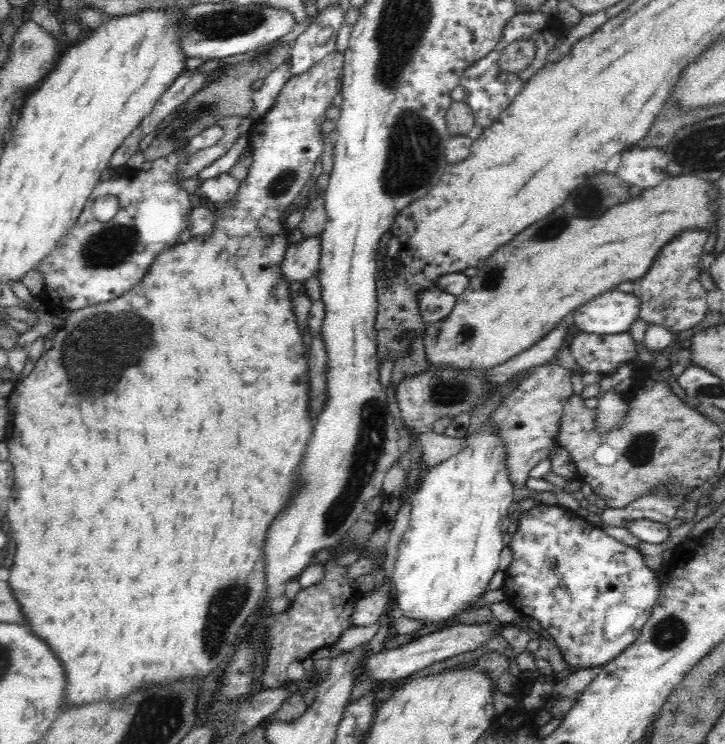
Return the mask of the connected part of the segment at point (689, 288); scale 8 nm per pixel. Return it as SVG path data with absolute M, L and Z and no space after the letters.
M688 230L676 236L676 240L668 242L658 258L654 260L652 268L635 281L620 283L616 290L633 294L640 299L638 318L648 325L665 326L670 332L678 333L682 330L694 328L704 320L709 311L706 305L706 291L698 281L698 260L702 256L708 232L706 230Z

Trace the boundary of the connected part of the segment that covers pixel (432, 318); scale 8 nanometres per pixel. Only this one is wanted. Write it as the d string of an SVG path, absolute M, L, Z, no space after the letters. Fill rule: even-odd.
M434 286L432 288L418 288L416 301L418 301L420 318L424 324L432 325L452 312L456 304L456 297Z

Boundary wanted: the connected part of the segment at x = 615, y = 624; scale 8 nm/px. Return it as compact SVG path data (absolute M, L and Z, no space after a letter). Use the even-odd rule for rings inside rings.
M544 505L531 508L529 511L524 511L519 516L518 526L512 531L511 542L508 546L512 550L513 560L510 566L504 571L505 581L502 587L506 590L505 601L516 608L524 617L531 617L540 622L543 630L548 632L550 637L554 639L554 644L558 647L558 651L560 651L560 655L562 655L562 659L566 663L566 669L570 671L570 674L572 672L576 673L583 668L603 666L615 656L618 656L625 648L628 648L628 645L636 641L638 636L641 636L641 628L651 616L656 600L659 600L662 581L659 579L659 572L652 570L644 562L642 553L636 547L630 547L624 545L622 542L616 541L602 531L602 528L594 527L586 519L579 517L576 511L563 508L560 505Z

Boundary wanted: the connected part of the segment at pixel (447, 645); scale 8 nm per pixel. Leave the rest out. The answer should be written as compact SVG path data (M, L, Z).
M491 622L453 624L440 631L423 635L397 648L366 658L362 664L362 668L360 668L360 672L361 675L372 675L378 681L398 681L417 670L422 670L422 668L434 664L434 662L440 662L441 660L446 660L446 658L452 658L452 656L456 656L457 654L472 652L472 650L482 648L489 641L501 635L501 628L502 626L494 626Z

